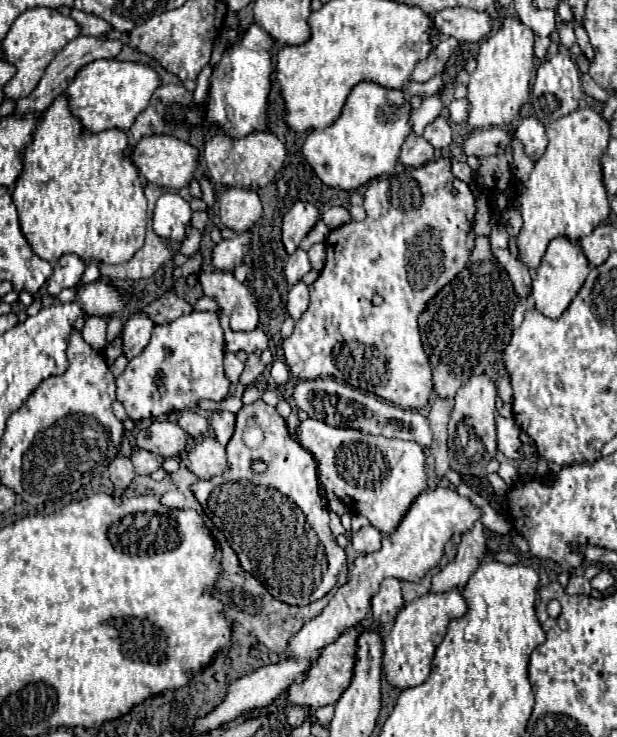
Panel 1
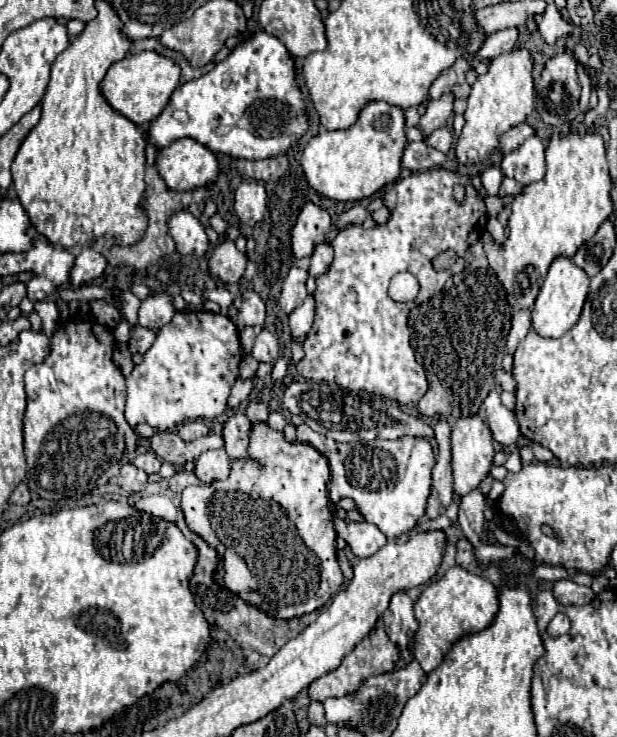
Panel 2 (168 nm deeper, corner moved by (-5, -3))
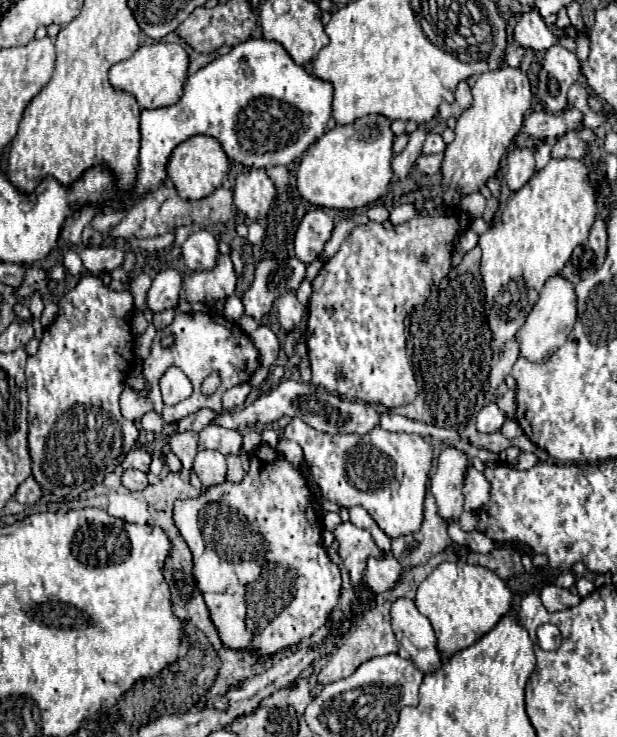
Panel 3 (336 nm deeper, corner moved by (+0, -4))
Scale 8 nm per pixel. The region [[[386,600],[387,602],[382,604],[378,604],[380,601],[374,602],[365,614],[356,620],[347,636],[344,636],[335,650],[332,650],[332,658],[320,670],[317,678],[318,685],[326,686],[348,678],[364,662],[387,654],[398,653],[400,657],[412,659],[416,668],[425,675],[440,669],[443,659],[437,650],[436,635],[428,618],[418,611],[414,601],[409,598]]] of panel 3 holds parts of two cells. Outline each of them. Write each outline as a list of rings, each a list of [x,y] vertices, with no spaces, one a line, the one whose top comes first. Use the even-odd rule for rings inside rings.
[[[404,597],[391,600],[390,614],[392,631],[396,637],[400,657],[412,659],[416,668],[425,675],[440,669],[443,659],[436,647],[434,629],[428,618],[418,611],[414,601]]]
[[[386,600],[387,602],[382,602],[382,604],[378,604],[380,601],[374,602],[365,611],[365,614],[359,620],[356,620],[355,625],[350,629],[347,636],[344,636],[344,639],[335,650],[332,650],[332,658],[320,670],[317,678],[318,685],[326,686],[332,682],[337,682],[337,680],[348,678],[361,664],[368,662],[371,658],[398,653],[398,644],[391,625],[391,600]]]

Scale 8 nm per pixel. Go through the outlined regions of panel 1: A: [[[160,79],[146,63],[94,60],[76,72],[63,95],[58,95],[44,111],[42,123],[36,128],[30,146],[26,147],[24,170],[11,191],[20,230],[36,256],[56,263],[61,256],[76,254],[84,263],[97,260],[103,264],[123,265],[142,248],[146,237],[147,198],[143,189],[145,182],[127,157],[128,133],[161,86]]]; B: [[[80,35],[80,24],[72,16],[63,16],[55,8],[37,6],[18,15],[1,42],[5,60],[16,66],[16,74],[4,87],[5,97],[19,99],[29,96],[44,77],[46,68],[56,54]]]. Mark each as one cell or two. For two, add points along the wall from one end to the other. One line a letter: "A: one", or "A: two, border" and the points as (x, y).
A: two, border (63, 95), (68, 112), (85, 130), (97, 133), (119, 128), (127, 134)
B: one

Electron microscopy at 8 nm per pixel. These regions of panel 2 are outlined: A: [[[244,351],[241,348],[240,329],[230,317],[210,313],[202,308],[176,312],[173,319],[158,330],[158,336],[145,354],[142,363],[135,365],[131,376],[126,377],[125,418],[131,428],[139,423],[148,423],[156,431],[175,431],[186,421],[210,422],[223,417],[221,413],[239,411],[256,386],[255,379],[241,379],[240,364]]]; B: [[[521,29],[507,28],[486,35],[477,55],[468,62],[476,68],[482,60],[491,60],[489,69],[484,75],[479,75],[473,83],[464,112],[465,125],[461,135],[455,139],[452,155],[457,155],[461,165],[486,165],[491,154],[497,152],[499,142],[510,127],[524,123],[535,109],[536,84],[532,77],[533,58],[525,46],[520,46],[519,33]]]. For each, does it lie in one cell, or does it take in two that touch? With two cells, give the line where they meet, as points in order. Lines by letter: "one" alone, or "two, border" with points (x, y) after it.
A: two, border (238, 378), (230, 388), (226, 399), (225, 409), (227, 411)
B: two, border (521, 46), (501, 53), (492, 60)

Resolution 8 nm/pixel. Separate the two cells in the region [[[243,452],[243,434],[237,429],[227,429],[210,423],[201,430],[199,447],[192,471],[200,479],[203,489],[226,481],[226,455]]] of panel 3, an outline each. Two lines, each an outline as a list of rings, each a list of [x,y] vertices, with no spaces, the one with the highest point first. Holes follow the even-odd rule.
[[[210,423],[201,430],[198,450],[217,450],[224,455],[237,455],[243,452],[243,434],[237,429],[227,429]]]
[[[198,450],[193,462],[192,471],[200,479],[203,489],[213,484],[221,484],[221,482],[225,482],[227,479],[226,459],[217,450]]]

